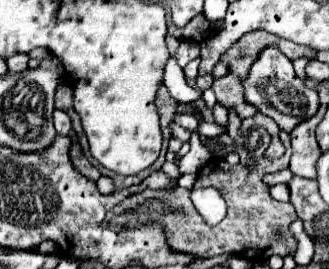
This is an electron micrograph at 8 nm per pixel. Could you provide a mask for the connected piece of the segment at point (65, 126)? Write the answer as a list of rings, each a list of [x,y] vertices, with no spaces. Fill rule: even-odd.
[[[54,110],[54,128],[56,128],[58,134],[68,136],[68,132],[70,132],[72,126],[70,126],[70,118],[68,118],[66,112],[62,112],[62,110]]]

